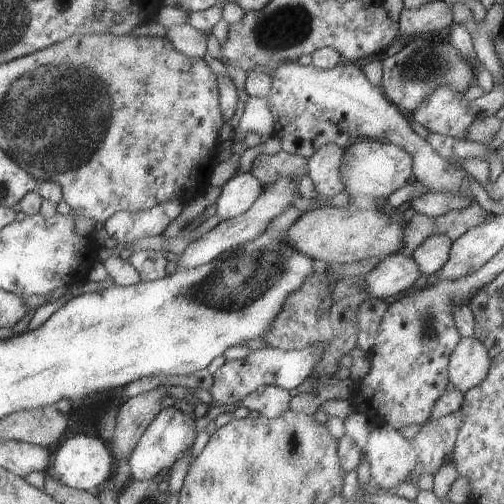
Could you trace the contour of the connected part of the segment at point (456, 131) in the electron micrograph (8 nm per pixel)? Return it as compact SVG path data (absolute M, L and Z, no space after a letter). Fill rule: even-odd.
M442 85L429 92L412 111L412 118L429 132L466 140L469 126L480 117L472 114L466 92Z

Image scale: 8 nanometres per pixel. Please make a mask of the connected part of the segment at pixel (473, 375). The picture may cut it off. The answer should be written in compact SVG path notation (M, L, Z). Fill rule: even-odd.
M462 337L450 353L447 372L450 387L465 393L486 378L491 367L491 356L480 340Z

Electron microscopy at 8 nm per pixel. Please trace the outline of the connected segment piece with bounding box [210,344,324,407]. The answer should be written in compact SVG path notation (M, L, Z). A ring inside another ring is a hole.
M308 344L304 348L286 351L280 348L265 348L262 350L251 351L242 360L228 360L214 372L214 384L210 388L210 394L214 398L212 406L230 406L246 398L260 388L260 386L280 386L281 388L292 390L302 389L312 376L314 364L318 364L319 356L322 356L322 346L320 344Z

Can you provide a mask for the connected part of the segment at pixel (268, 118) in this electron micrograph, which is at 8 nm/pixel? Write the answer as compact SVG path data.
M250 97L245 104L244 113L236 128L234 143L240 143L248 132L272 137L274 135L274 119L269 109L267 98Z

